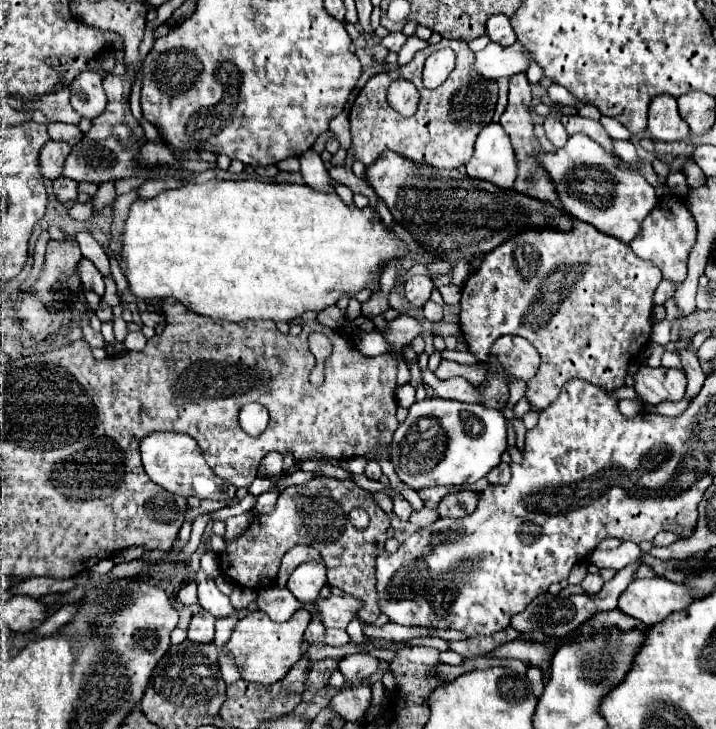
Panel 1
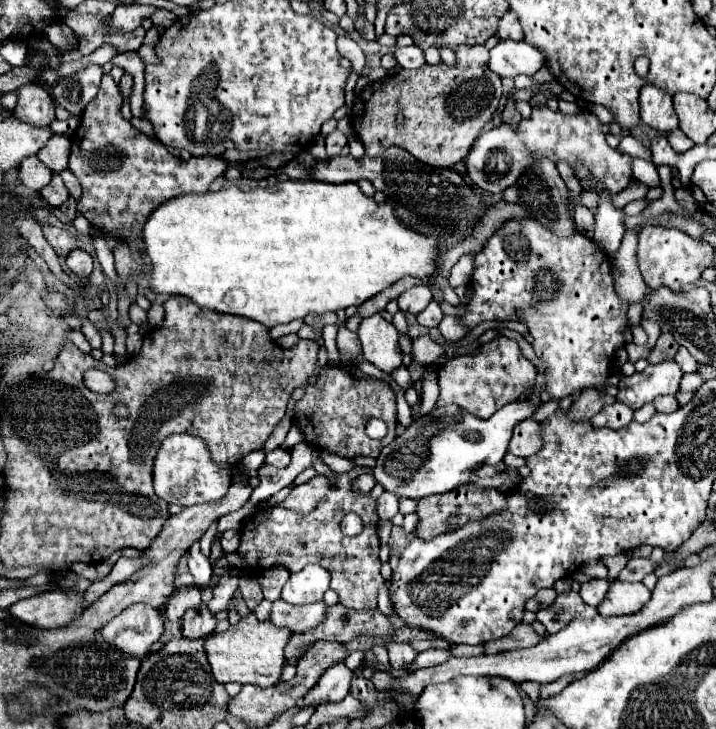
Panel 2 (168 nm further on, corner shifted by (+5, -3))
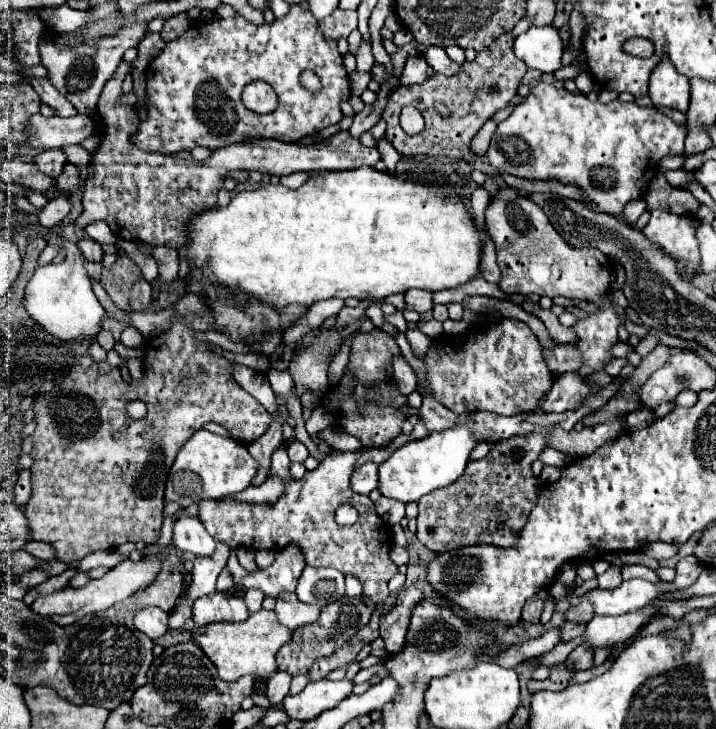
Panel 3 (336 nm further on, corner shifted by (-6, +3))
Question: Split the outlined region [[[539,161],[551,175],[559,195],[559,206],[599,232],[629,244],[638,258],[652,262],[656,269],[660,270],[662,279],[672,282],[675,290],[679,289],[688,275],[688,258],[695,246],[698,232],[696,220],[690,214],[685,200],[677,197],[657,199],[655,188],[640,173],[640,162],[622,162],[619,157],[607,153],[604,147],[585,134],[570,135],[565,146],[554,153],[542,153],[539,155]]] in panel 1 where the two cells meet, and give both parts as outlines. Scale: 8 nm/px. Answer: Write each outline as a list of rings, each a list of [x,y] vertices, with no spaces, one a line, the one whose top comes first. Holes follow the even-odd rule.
[[[585,134],[570,135],[565,146],[554,153],[542,153],[539,161],[551,175],[559,195],[559,206],[581,222],[625,244],[639,234],[641,223],[658,204],[655,188],[640,173],[640,162],[622,162]]]
[[[665,197],[660,199],[654,210],[645,217],[639,234],[629,243],[629,247],[638,258],[652,262],[656,269],[660,270],[662,279],[672,282],[676,290],[688,275],[688,258],[695,246],[697,232],[696,220],[690,214],[685,200]]]

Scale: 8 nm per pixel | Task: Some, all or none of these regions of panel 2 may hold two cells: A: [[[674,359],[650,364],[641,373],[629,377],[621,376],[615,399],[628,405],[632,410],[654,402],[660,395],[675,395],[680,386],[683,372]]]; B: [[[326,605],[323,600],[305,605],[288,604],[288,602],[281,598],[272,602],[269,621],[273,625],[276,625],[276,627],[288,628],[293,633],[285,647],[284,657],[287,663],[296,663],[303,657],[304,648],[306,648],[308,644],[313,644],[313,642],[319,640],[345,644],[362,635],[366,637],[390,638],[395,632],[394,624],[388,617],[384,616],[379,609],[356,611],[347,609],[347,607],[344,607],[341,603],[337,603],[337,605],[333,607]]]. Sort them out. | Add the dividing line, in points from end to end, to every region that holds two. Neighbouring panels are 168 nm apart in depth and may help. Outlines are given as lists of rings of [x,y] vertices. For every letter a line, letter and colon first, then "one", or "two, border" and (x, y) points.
A: one
B: two, border (328, 606), (323, 620), (315, 628), (293, 634)

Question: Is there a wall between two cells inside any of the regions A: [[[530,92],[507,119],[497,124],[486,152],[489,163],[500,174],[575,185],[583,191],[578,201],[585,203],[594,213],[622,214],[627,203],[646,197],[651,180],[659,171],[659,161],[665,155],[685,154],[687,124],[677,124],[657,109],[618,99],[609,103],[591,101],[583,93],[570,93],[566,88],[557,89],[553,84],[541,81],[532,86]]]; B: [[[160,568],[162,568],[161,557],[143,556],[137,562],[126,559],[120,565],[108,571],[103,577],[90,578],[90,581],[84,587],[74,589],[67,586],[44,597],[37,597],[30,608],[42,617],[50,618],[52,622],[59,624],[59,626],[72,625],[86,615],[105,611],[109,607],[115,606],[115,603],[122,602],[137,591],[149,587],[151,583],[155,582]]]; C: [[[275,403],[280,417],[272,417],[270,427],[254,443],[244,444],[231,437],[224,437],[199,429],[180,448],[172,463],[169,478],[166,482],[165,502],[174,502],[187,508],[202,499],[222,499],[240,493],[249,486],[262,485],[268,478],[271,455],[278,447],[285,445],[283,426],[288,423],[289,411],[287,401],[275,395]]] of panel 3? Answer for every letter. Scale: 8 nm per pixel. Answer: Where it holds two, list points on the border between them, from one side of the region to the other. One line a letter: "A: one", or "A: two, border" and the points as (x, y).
A: one
B: one
C: two, border (248, 444), (247, 450), (257, 464), (255, 475), (251, 480), (252, 485)

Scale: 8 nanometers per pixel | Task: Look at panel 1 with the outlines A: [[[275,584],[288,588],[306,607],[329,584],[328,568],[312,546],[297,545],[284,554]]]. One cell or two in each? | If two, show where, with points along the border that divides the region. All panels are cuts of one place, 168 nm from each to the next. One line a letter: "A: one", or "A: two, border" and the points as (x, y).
A: two, border (321, 560), (315, 559), (300, 563), (288, 576), (286, 586)

